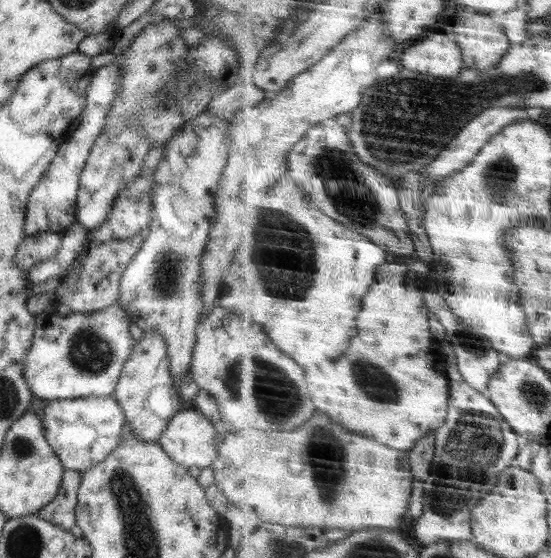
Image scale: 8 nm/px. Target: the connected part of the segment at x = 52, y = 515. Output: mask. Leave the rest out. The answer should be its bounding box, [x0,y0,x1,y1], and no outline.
[37,470,81,530]

